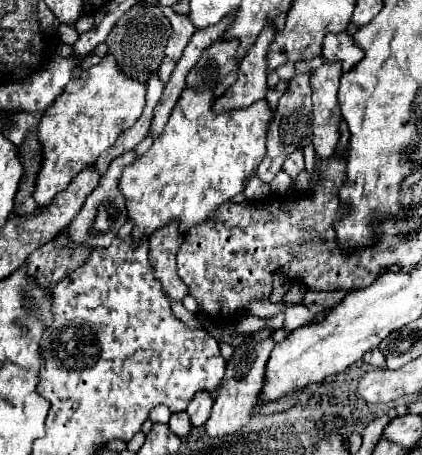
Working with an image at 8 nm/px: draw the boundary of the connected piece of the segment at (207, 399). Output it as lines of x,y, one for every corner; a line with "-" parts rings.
197,393
187,407
187,415
191,419
191,425
203,427
211,415
211,407
213,407
213,397
209,393
201,393
201,395

